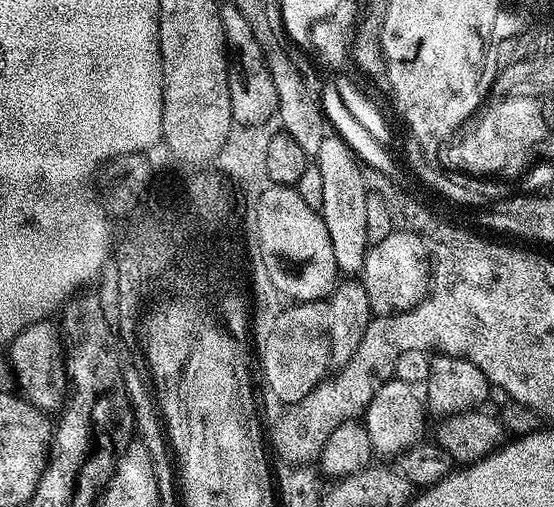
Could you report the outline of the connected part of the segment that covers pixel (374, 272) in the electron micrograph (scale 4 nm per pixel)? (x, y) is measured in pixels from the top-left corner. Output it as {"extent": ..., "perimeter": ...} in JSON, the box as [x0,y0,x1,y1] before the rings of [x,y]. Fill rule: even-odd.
{"extent":[362,230,431,308],"perimeter":[[[394,230],[382,242],[371,245],[365,254],[362,283],[371,307],[374,307],[374,296],[408,302],[412,308],[418,306],[418,302],[428,295],[428,282],[431,279],[430,248],[418,232]]]}

